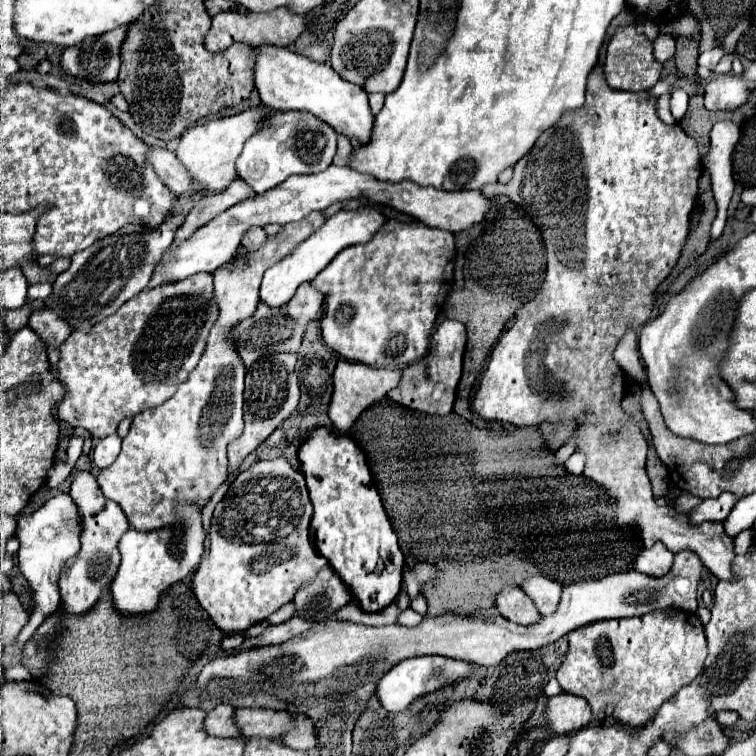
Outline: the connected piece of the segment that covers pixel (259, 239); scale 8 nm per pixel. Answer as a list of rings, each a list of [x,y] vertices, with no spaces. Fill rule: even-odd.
[[[250,227],[248,233],[244,233],[242,237],[242,245],[248,249],[258,249],[264,245],[264,241],[266,241],[266,233],[262,227]]]

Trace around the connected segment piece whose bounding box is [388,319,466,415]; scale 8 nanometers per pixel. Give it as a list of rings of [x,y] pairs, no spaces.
[[[454,319],[442,321],[430,339],[428,355],[404,369],[400,385],[396,389],[392,389],[388,393],[388,397],[404,407],[410,407],[410,409],[418,409],[418,411],[432,413],[432,415],[448,415],[452,411],[456,385],[458,385],[460,373],[462,373],[464,347],[466,347],[464,325],[460,321],[454,321]]]

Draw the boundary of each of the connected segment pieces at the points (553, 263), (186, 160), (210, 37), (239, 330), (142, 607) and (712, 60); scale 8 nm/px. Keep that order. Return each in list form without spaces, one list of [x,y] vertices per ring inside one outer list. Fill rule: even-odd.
[[[598,65],[590,75],[588,75],[588,85],[586,85],[586,103],[572,111],[572,113],[564,113],[564,117],[558,121],[556,127],[544,131],[540,135],[540,139],[536,141],[536,145],[528,151],[528,155],[524,159],[520,159],[514,165],[514,179],[506,185],[500,183],[492,183],[492,185],[484,185],[480,191],[486,197],[492,195],[508,195],[514,203],[518,203],[520,207],[524,207],[528,211],[528,215],[534,219],[534,223],[538,225],[538,229],[542,231],[544,237],[544,245],[546,245],[546,279],[542,283],[542,287],[538,289],[536,297],[526,301],[518,311],[516,311],[516,319],[514,325],[504,331],[498,339],[498,343],[492,347],[488,359],[486,359],[486,367],[480,375],[478,381],[478,389],[474,393],[472,399],[472,409],[474,413],[478,413],[482,419],[486,421],[512,421],[514,427],[538,427],[542,423],[570,423],[576,421],[576,427],[572,431],[574,437],[578,437],[576,443],[576,451],[584,451],[586,455],[586,467],[584,467],[584,477],[588,477],[590,481],[598,483],[600,487],[604,487],[604,491],[614,499],[614,523],[616,525],[634,525],[642,537],[644,547],[650,547],[654,541],[662,541],[668,549],[672,549],[674,553],[680,551],[692,551],[700,557],[700,561],[704,563],[704,567],[718,579],[732,579],[732,559],[734,559],[734,551],[732,551],[732,539],[724,533],[722,523],[700,523],[700,525],[690,525],[688,517],[680,513],[676,513],[674,507],[660,507],[654,497],[652,497],[652,487],[646,475],[646,451],[648,451],[648,443],[642,435],[640,425],[622,409],[622,399],[626,395],[626,377],[624,371],[620,369],[620,365],[614,361],[612,353],[618,345],[618,341],[622,339],[626,327],[628,327],[628,319],[626,317],[638,317],[638,327],[646,323],[646,319],[650,317],[652,305],[654,305],[654,293],[656,287],[670,275],[670,271],[674,269],[678,257],[680,257],[680,249],[684,245],[690,232],[690,215],[695,208],[698,198],[698,179],[702,173],[702,165],[700,165],[700,157],[698,157],[698,149],[696,149],[696,141],[692,137],[688,137],[680,125],[666,125],[658,115],[656,115],[656,97],[650,97],[648,93],[630,93],[630,91],[616,91],[610,89],[608,83],[604,81],[604,71]],[[632,261],[636,261],[636,265],[640,265],[640,269],[632,269]]]
[[[250,107],[238,115],[232,117],[222,117],[222,119],[210,119],[208,123],[190,127],[182,133],[182,139],[174,151],[178,161],[186,167],[186,171],[192,177],[192,189],[182,193],[180,197],[194,197],[196,193],[212,191],[220,193],[224,191],[232,179],[236,179],[236,169],[234,161],[240,155],[240,149],[244,147],[244,141],[250,137],[252,131],[256,131],[256,123],[268,115],[270,109],[266,107]]]
[[[278,7],[278,9],[268,11],[268,13],[248,13],[248,15],[240,15],[236,11],[218,13],[218,15],[212,17],[212,29],[206,35],[204,43],[206,43],[210,53],[222,53],[236,41],[244,41],[244,43],[250,43],[254,47],[258,47],[262,43],[286,47],[286,45],[294,43],[300,37],[304,27],[306,27],[306,17],[298,15],[298,13],[292,13],[286,7]]]
[[[310,283],[300,285],[300,289],[292,297],[292,301],[288,301],[288,305],[272,309],[272,307],[260,303],[256,313],[248,321],[242,321],[232,331],[232,337],[234,337],[234,343],[236,343],[236,351],[240,353],[244,365],[250,367],[258,359],[258,351],[262,351],[262,353],[298,351],[300,345],[302,345],[302,339],[304,339],[306,327],[308,327],[310,321],[314,321],[318,317],[318,313],[322,311],[322,303],[324,303],[324,293],[318,291]]]
[[[194,503],[178,505],[176,513],[178,521],[172,525],[154,531],[136,531],[134,527],[130,527],[122,535],[118,545],[122,561],[110,587],[114,595],[114,607],[120,613],[144,613],[156,609],[160,593],[166,587],[180,579],[186,579],[196,571],[204,553],[206,539],[206,531],[202,527],[202,513]]]
[[[722,47],[704,51],[704,53],[700,53],[700,57],[698,57],[698,65],[700,65],[700,67],[706,67],[706,69],[710,69],[710,71],[714,71],[714,67],[718,65],[718,61],[720,61],[722,55],[724,55],[724,49],[722,49]]]

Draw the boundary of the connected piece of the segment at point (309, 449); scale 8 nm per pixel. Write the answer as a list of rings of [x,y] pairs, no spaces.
[[[316,429],[302,443],[298,459],[314,505],[310,525],[316,533],[320,555],[330,561],[330,567],[344,581],[362,611],[376,613],[386,609],[400,591],[404,555],[380,495],[372,487],[364,453],[356,449],[350,437],[336,437],[328,429]]]

